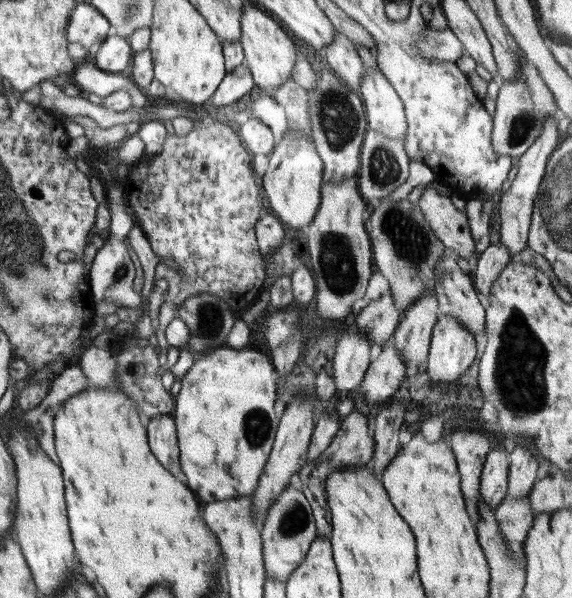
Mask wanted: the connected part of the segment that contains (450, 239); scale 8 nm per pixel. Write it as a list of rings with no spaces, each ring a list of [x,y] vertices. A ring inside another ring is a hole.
[[[426,189],[420,197],[418,204],[434,235],[443,242],[445,248],[454,251],[462,259],[468,260],[474,257],[476,243],[472,238],[472,234],[470,234],[468,218],[465,212],[456,210],[451,202],[451,197],[442,196],[436,189]]]

